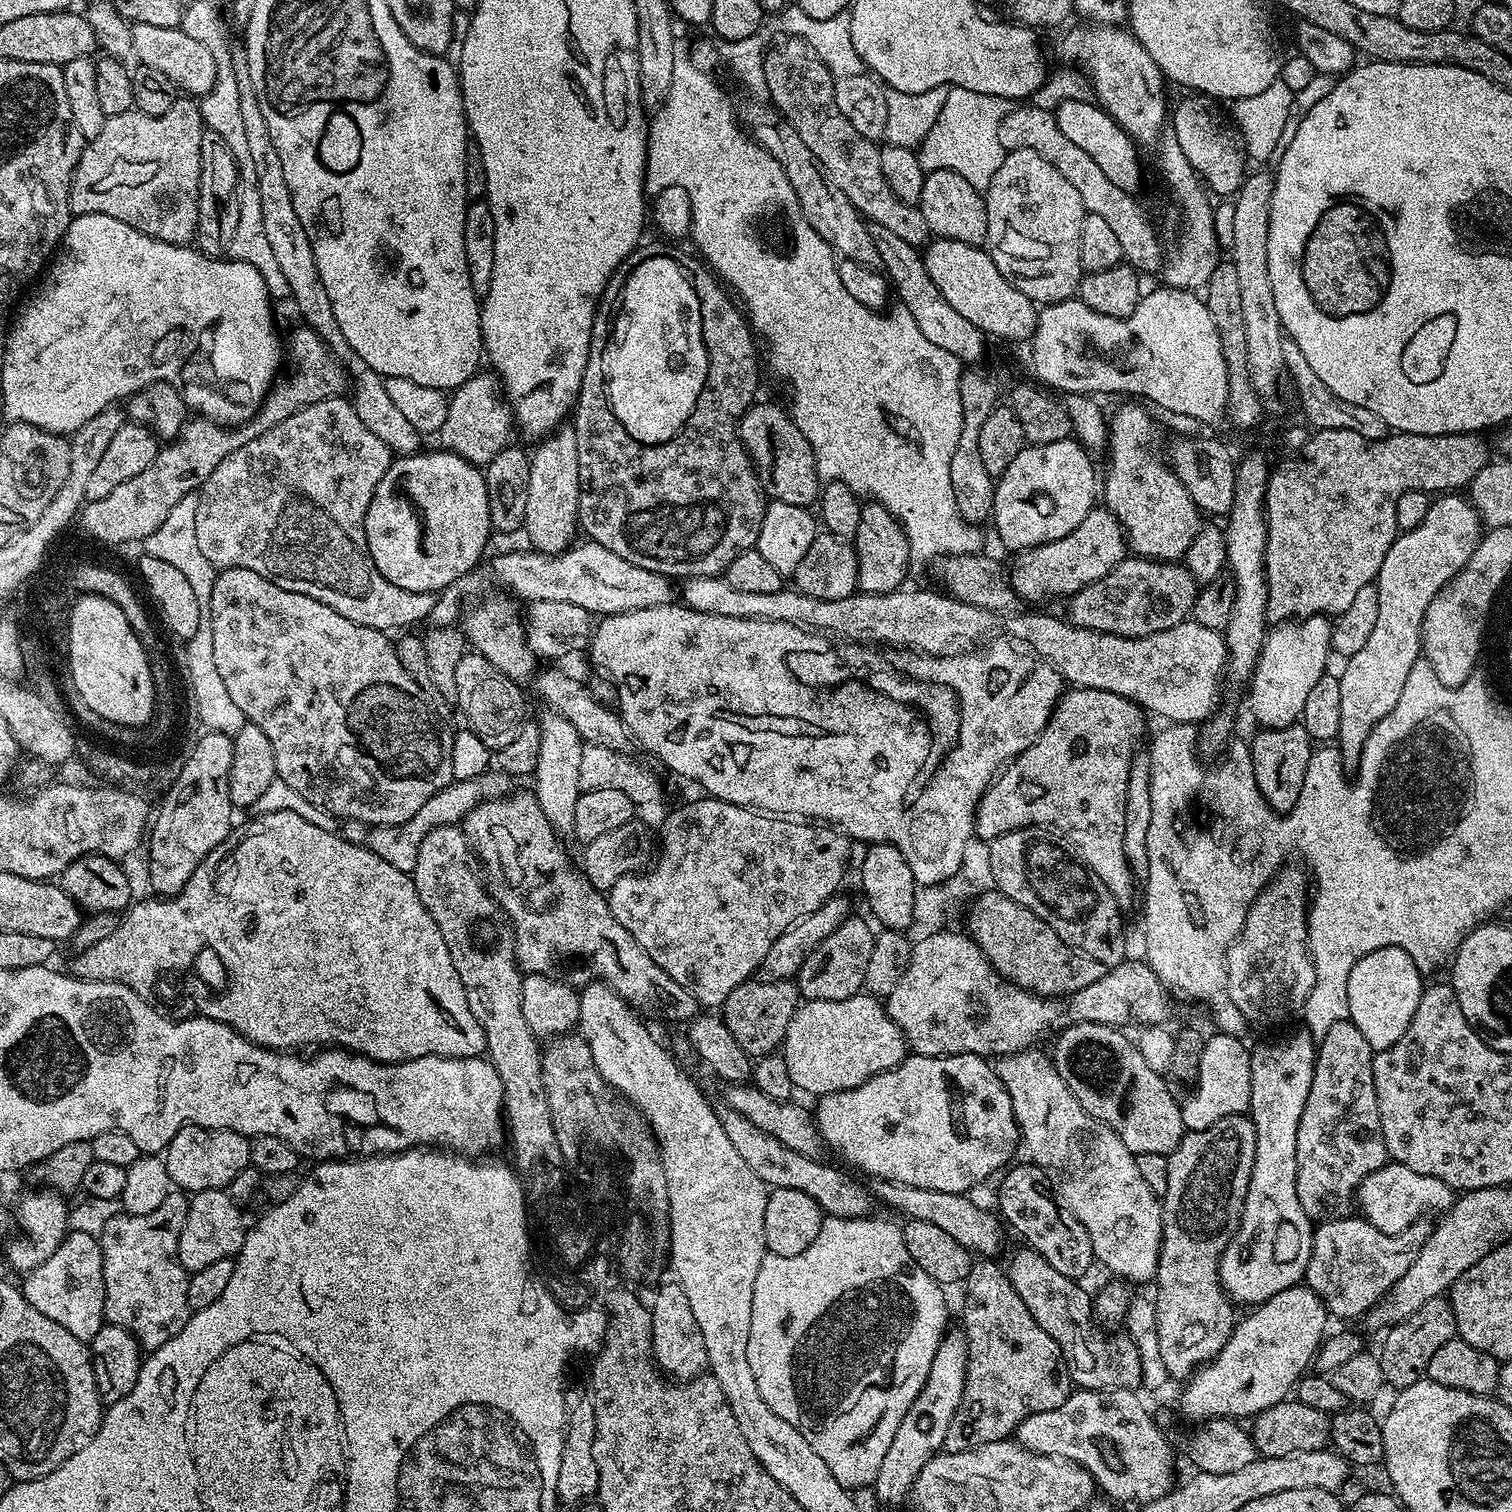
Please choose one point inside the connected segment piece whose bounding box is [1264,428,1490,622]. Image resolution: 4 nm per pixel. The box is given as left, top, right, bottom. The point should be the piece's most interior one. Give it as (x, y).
(1330, 511)

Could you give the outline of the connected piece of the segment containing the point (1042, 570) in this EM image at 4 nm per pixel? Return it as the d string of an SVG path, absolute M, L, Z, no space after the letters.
M1093 506L1086 514L1086 518L1082 518L1082 522L1078 522L1078 526L1074 526L1070 534L1066 534L1066 538L1058 538L1054 542L1040 544L1036 548L1025 548L1017 551L1015 556L1016 561L1013 562L1012 568L1010 564L1010 583L1021 601L1028 603L1029 600L1032 603L1029 605L1040 606L1043 605L1040 604L1043 600L1052 600L1055 596L1071 598L1075 592L1082 590L1090 582L1098 582L1098 578L1110 574L1110 570L1114 570L1126 559L1124 527L1113 512L1109 512L1103 506Z

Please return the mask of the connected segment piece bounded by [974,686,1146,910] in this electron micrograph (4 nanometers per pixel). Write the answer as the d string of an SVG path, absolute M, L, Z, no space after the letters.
M1069 687L1056 703L1056 709L1039 738L1025 752L1015 756L984 792L976 807L975 835L979 839L981 836L984 842L991 842L1004 832L1019 828L1057 828L1061 832L1059 835L1080 853L1080 859L1100 879L1102 886L1114 894L1114 902L1118 902L1120 909L1128 910L1135 900L1137 903L1138 881L1126 862L1126 849L1122 846L1126 830L1126 782L1130 782L1132 757L1138 751L1136 743L1144 736L1144 719L1144 709L1122 694Z

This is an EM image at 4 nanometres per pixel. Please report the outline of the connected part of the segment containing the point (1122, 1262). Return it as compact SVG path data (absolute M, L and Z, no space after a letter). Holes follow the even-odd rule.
M1036 1046L1026 1048L1023 1052L999 1057L994 1064L996 1076L1004 1083L1004 1089L1010 1094L1010 1102L1014 1106L1014 1118L1020 1127L1022 1152L1028 1155L1025 1157L1031 1163L1049 1173L1060 1172L1059 1195L1074 1214L1074 1218L1082 1222L1086 1234L1090 1234L1093 1257L1099 1263L1101 1260L1116 1275L1113 1277L1127 1278L1129 1281L1151 1281L1156 1274L1163 1238L1164 1209L1161 1197L1156 1196L1154 1190L1150 1190L1150 1186L1146 1186L1146 1181L1140 1177L1136 1153L1128 1149L1126 1142L1122 1142L1122 1138L1118 1138L1114 1130L1098 1126L1097 1121L1090 1114L1086 1114L1086 1110L1082 1110L1082 1102L1074 1098L1070 1086L1066 1086L1066 1082L1052 1065L1049 1053L1039 1052L1040 1050ZM1091 1132L1092 1149L1088 1152L1088 1160L1092 1163L1092 1172L1085 1174L1084 1192L1080 1192L1080 1136L1088 1136Z

